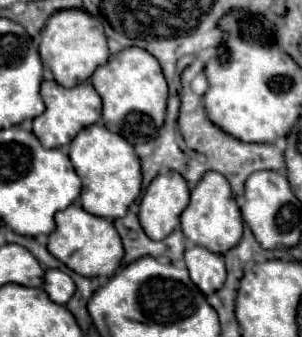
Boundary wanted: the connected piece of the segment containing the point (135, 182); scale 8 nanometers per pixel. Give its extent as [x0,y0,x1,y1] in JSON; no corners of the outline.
[69,124,141,220]

